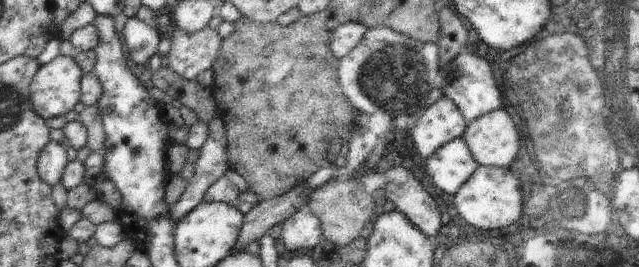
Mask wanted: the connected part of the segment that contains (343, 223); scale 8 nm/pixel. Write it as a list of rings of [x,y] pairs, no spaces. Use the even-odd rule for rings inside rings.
[[[341,178],[329,180],[325,185],[314,190],[309,201],[300,208],[304,213],[315,214],[321,220],[322,239],[337,244],[339,247],[354,242],[368,224],[374,210],[374,198],[364,190],[360,179]]]

